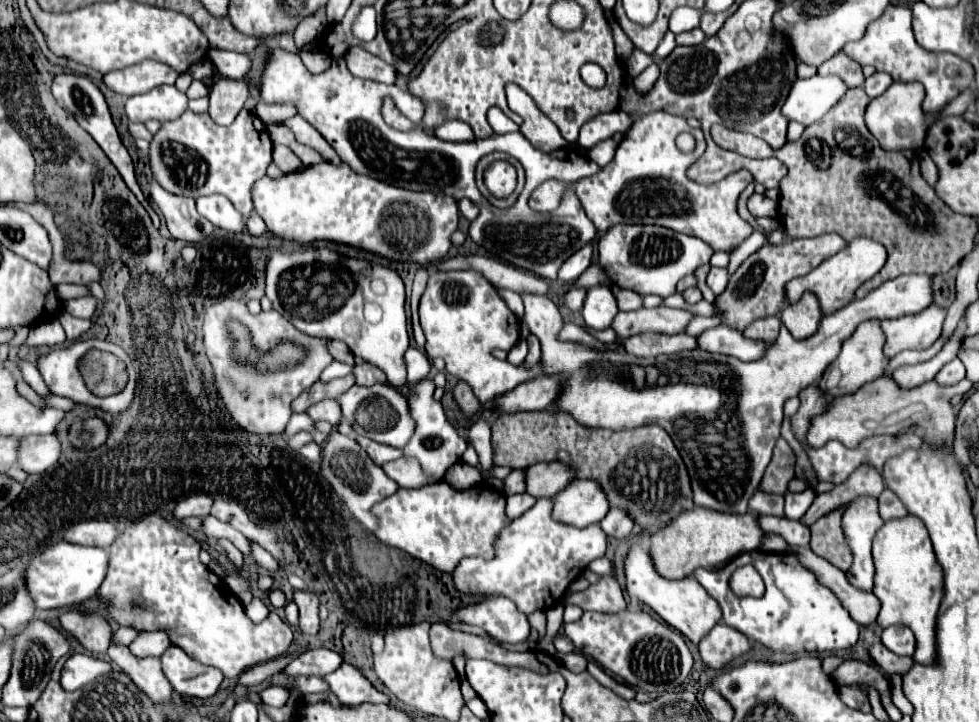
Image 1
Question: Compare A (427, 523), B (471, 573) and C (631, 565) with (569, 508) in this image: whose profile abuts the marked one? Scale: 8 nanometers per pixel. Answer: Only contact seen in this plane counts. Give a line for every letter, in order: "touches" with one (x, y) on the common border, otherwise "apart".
A: apart
B: touches (564, 522)
C: apart

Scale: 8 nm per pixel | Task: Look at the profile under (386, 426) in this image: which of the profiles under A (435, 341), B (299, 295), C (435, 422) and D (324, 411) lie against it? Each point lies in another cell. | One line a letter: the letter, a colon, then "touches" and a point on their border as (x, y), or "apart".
A: apart
B: touches (391, 385)
C: touches (413, 420)
D: touches (340, 408)

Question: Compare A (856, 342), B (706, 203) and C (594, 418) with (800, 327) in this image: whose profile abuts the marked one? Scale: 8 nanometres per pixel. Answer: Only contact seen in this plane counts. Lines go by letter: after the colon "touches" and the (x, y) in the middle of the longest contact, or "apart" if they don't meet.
A: apart
B: apart
C: touches (805, 337)

